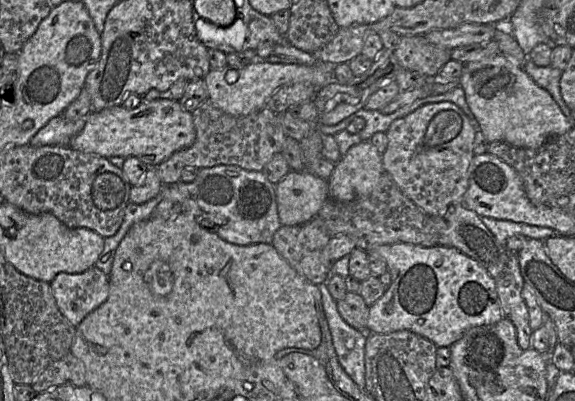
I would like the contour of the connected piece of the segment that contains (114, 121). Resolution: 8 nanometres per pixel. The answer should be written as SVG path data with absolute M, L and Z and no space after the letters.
M155 99L142 101L134 109L126 109L122 105L113 106L98 112L90 112L85 126L69 142L69 147L84 153L102 157L137 157L148 167L156 167L168 159L174 152L190 147L196 139L196 131L191 112L186 111L177 100Z

